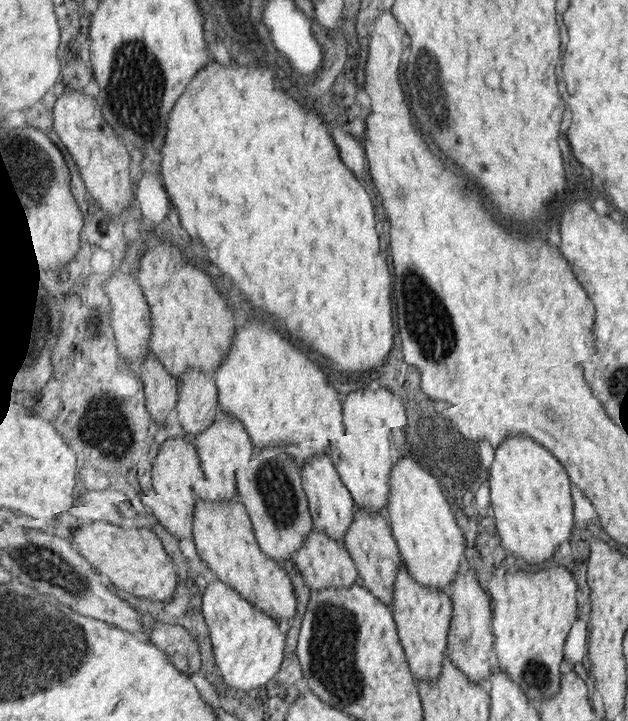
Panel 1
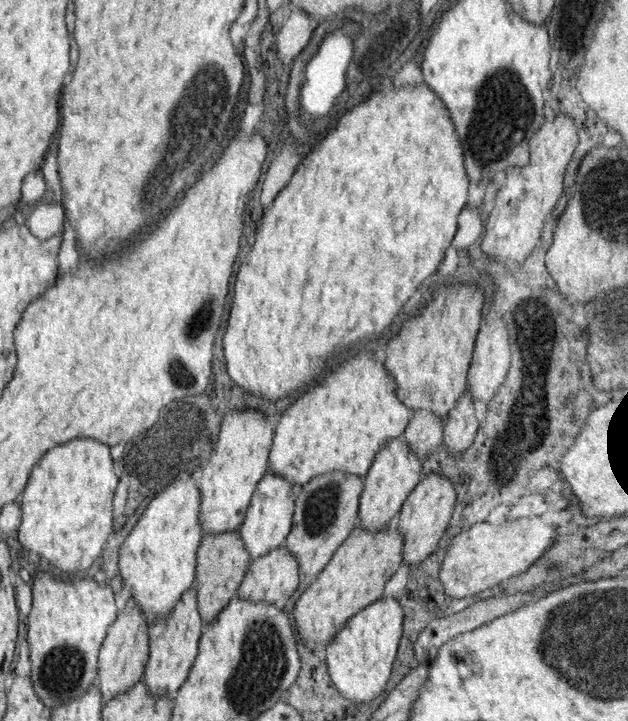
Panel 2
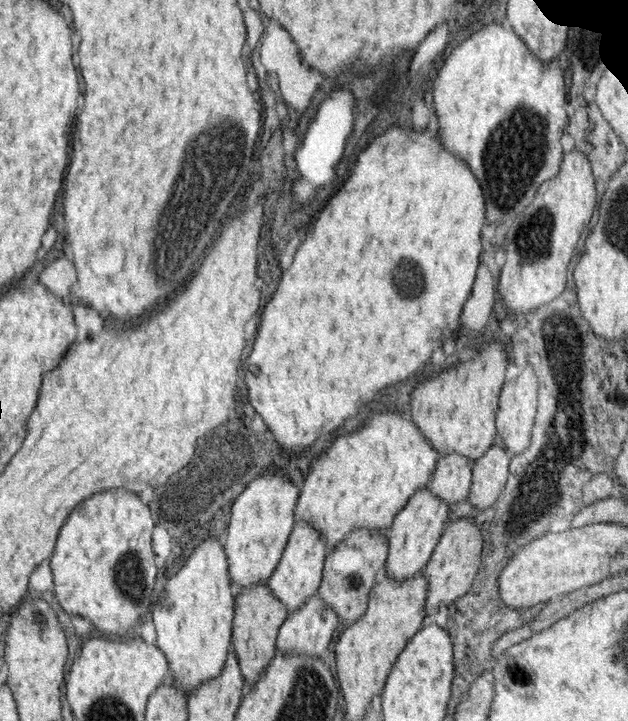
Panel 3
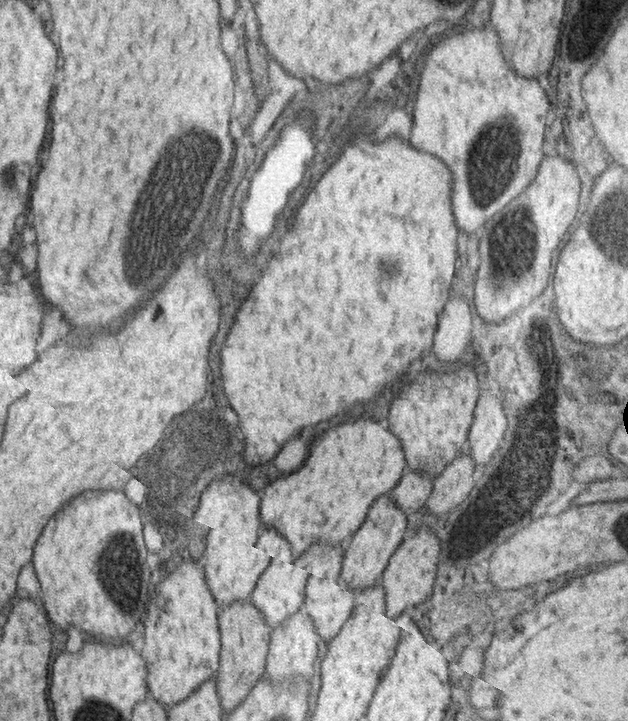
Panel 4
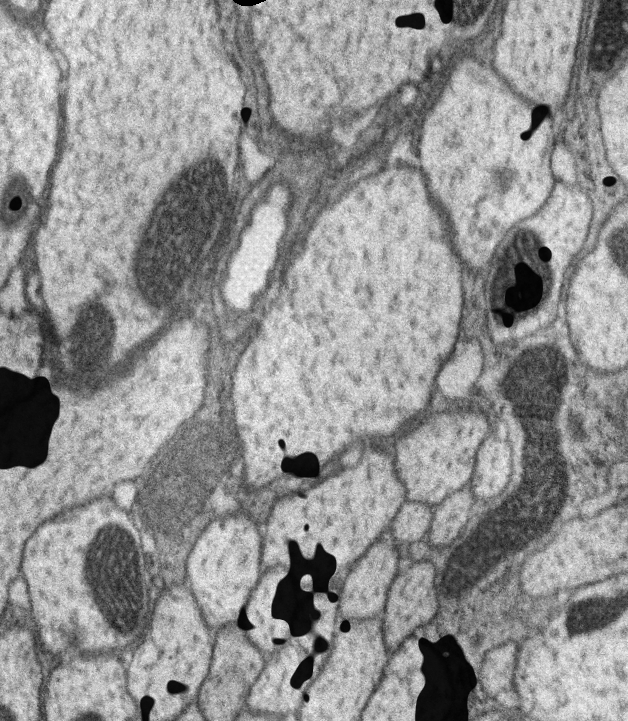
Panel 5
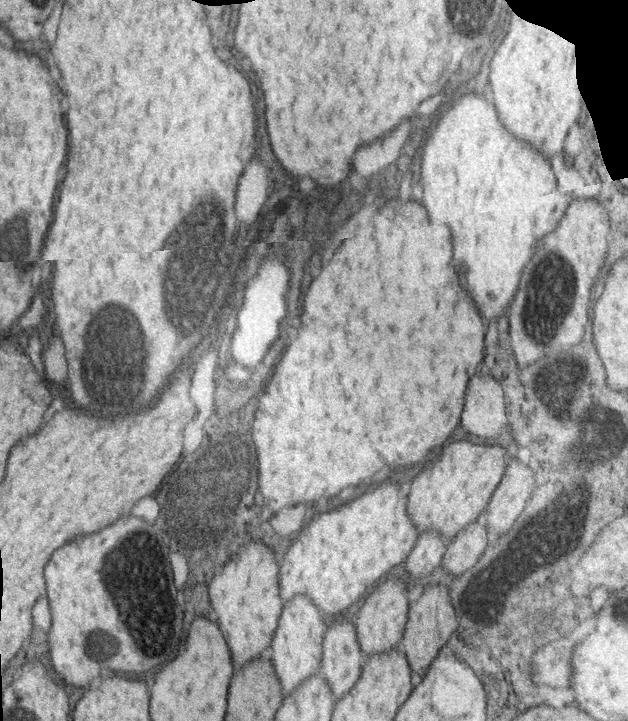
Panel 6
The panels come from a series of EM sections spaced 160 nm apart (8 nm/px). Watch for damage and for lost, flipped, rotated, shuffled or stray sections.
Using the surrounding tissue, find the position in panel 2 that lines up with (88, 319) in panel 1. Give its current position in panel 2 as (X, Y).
(537, 323)

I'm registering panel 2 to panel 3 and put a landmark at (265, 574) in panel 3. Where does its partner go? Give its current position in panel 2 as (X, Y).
(226, 547)

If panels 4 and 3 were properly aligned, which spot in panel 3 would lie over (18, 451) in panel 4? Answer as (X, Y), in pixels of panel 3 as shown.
(28, 467)

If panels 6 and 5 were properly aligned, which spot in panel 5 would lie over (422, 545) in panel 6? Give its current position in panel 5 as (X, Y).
(397, 543)

